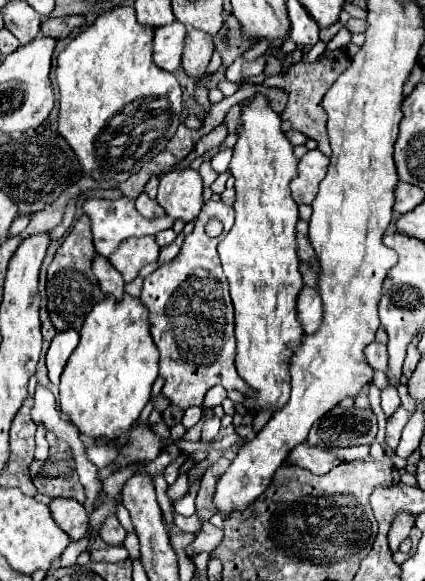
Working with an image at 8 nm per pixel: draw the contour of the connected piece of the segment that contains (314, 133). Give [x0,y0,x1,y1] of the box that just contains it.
[262,48,350,156]

